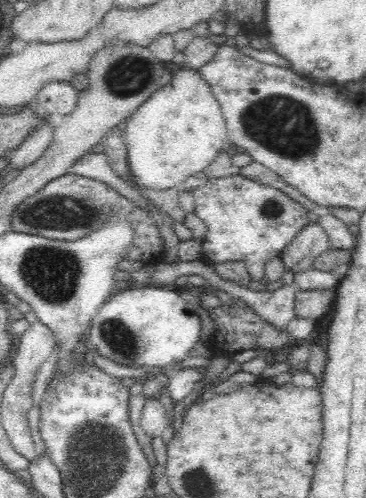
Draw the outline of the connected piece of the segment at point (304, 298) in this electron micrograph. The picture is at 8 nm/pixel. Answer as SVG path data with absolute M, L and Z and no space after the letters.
M307 290L297 292L294 313L299 318L321 322L335 301L335 294L329 291Z

